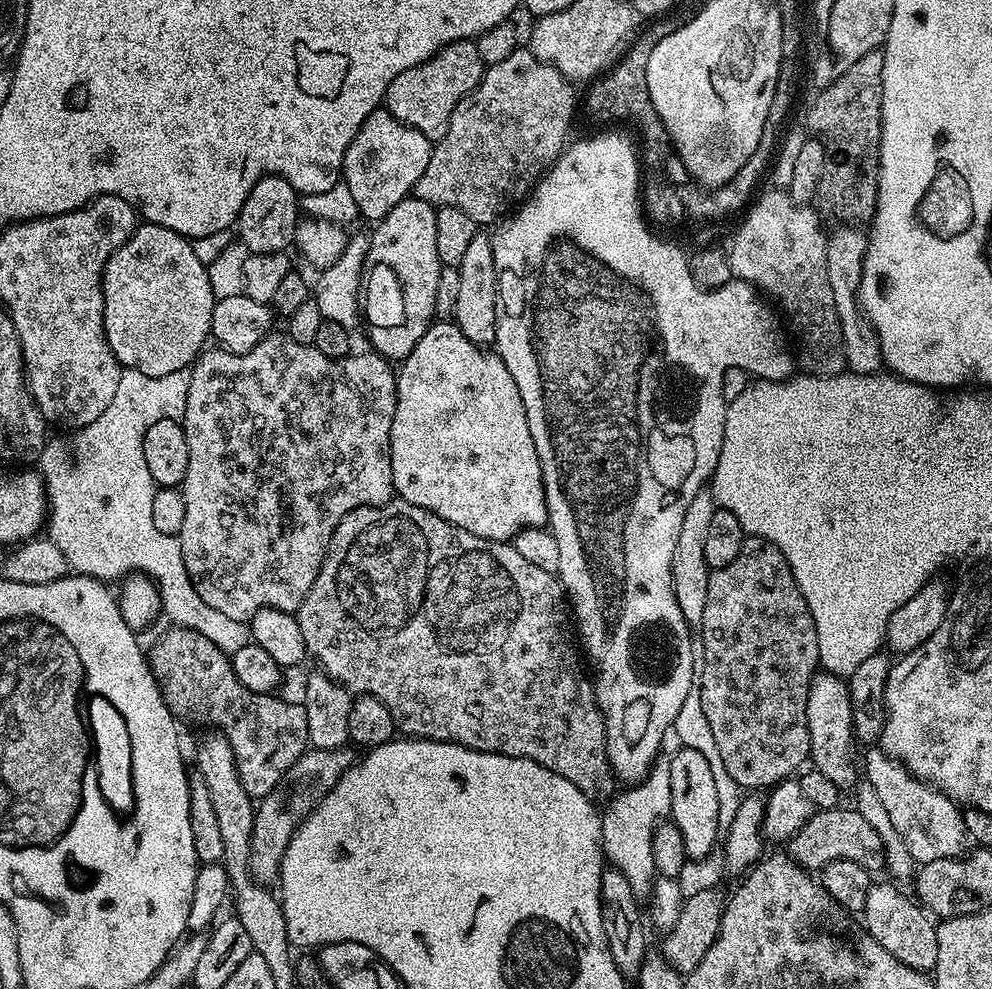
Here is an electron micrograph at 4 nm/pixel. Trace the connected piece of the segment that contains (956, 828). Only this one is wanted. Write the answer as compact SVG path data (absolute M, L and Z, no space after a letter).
M872 746L865 752L868 753L864 756L864 768L862 764L863 779L874 786L890 823L894 825L894 830L898 830L898 838L906 842L906 850L910 850L913 861L921 865L943 856L959 857L964 843L970 840L968 831L964 829L961 805L939 788L933 788L906 771L897 760L887 756L883 748Z

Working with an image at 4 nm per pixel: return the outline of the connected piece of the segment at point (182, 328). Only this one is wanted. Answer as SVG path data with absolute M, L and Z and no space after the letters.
M144 222L132 231L132 237L121 248L114 250L114 254L106 262L104 281L102 282L102 290L104 291L104 333L110 342L110 350L115 354L121 369L133 368L147 376L174 374L185 371L190 365L194 364L195 359L205 349L211 337L213 306L216 299L211 286L209 267L205 261L202 262L191 244L193 243L187 237L178 234L174 230L166 230L166 226Z

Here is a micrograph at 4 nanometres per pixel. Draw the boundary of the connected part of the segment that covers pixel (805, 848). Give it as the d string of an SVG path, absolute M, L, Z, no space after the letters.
M837 806L813 811L812 817L798 830L790 841L790 855L796 863L809 870L819 870L831 860L858 862L858 866L869 870L884 868L884 843L878 838L878 830L856 812L855 807Z

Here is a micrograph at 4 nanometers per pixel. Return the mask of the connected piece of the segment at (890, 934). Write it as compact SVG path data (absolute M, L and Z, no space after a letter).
M873 883L870 894L866 894L866 906L862 919L867 935L882 946L889 954L894 954L898 962L910 966L910 970L931 973L938 962L938 934L933 917L911 897L906 898L893 883Z

